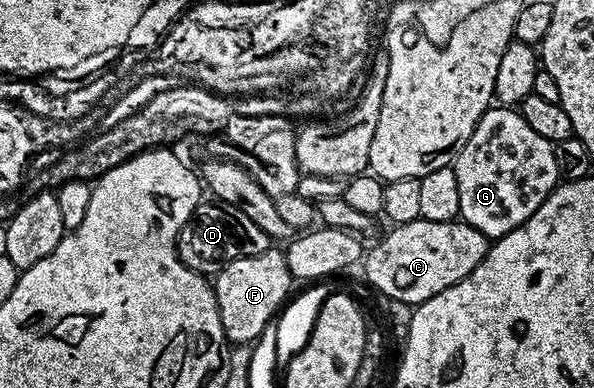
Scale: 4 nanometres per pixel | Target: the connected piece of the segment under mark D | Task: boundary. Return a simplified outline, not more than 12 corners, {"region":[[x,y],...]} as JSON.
{"region":[[200,202],[179,231],[179,260],[211,277],[272,250],[241,209]]}

